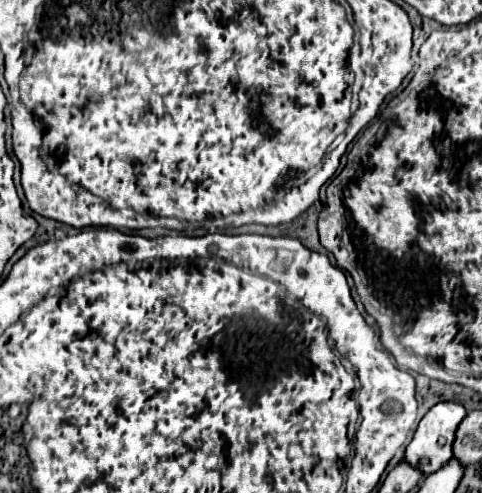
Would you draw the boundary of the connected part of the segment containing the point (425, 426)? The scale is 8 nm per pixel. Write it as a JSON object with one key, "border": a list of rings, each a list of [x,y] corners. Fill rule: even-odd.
{"border":[[[438,403],[434,405],[418,423],[418,429],[406,447],[404,461],[410,463],[414,469],[420,465],[420,457],[428,455],[430,465],[422,467],[422,475],[436,473],[442,469],[450,459],[452,459],[452,443],[454,443],[454,433],[460,421],[464,419],[466,409],[458,403]],[[444,437],[446,443],[438,445],[438,439]]]}

